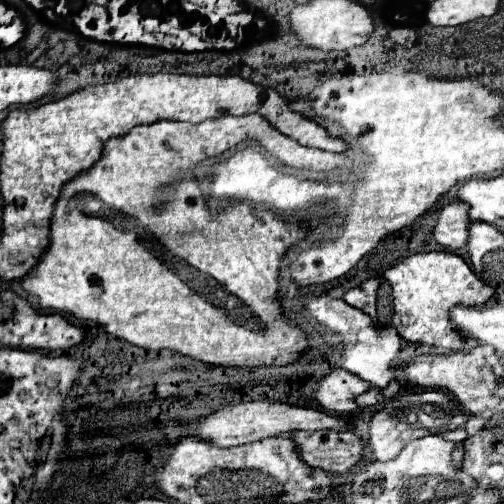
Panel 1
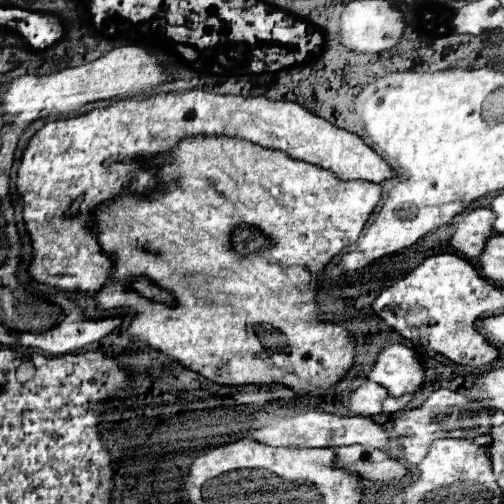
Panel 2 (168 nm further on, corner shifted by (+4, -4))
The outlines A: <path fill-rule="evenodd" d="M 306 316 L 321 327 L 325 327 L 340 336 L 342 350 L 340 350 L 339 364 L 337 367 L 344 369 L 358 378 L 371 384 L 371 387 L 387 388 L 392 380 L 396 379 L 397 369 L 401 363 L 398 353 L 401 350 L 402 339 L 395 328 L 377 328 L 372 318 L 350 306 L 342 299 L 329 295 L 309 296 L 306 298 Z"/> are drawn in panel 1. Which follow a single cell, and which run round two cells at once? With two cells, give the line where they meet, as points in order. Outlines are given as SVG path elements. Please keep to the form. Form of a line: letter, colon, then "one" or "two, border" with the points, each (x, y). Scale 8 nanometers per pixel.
A: one

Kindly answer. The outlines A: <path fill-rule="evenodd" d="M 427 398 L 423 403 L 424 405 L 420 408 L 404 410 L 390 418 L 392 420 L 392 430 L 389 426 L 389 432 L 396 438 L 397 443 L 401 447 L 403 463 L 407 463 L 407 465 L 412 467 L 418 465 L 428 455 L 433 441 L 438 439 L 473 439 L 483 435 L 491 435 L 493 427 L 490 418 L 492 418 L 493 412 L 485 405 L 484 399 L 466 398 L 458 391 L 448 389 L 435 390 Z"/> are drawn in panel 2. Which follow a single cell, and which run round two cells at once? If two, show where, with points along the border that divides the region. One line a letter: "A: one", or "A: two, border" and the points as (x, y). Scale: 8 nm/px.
A: one

